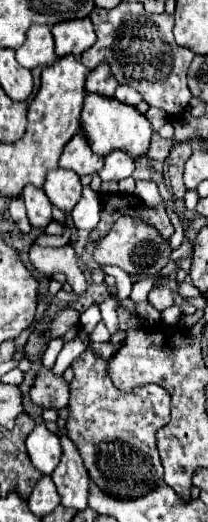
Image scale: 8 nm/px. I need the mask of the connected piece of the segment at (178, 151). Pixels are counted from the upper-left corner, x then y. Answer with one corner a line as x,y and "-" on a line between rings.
182,142
178,146
174,146
170,150
170,184
172,184
172,200
174,206
178,208
178,212
184,212
184,194
186,194
186,186
184,186
184,162
190,158
192,148
188,146
188,142

